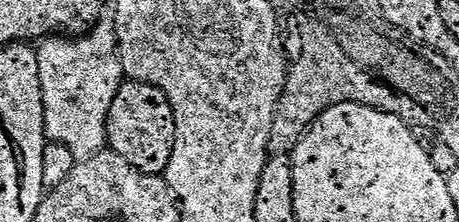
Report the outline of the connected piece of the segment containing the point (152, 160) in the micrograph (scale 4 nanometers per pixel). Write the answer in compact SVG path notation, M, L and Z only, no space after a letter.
M126 82L122 84L122 89L119 92L122 100L118 100L118 108L114 108L114 142L110 145L112 149L113 155L123 156L123 158L127 159L128 162L132 164L137 170L142 171L144 174L148 176L161 177L163 173L167 171L175 163L176 157L174 158L174 150L176 154L176 149L180 144L180 133L178 130L178 117L174 115L174 107L172 106L172 102L170 99L164 94L164 90L157 88L156 86L152 86L151 84L140 84L137 82Z

